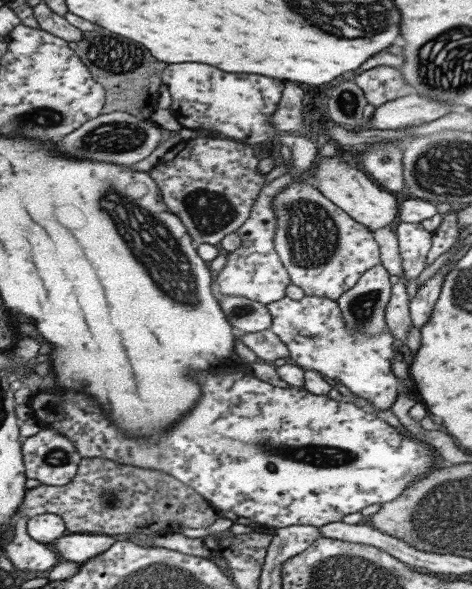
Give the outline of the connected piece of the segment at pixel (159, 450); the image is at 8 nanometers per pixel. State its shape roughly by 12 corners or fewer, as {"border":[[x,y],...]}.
{"border":[[244,360],[157,443],[74,389],[25,404],[79,458],[160,470],[232,524],[384,504],[432,448]]}

